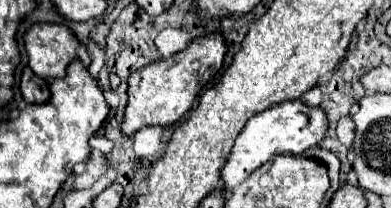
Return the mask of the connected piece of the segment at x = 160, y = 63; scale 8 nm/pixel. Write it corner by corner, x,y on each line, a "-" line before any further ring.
211,32
195,38
185,50
173,54
171,58
161,58
151,62
151,66
143,66
143,70
135,70
129,76
129,104
125,110
125,120
121,124
123,134
133,134
143,126
169,126
181,120
181,116
191,110
201,88
217,76
225,54
225,38
219,32

